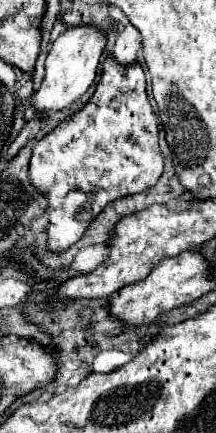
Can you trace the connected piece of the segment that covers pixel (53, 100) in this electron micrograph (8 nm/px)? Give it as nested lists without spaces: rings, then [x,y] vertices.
[[[76,25],[66,29],[52,43],[52,49],[46,57],[46,75],[42,79],[40,89],[36,91],[36,97],[32,97],[30,101],[36,113],[48,115],[52,111],[62,111],[64,107],[72,105],[78,97],[82,97],[94,83],[96,69],[104,49],[106,49],[106,35],[102,29],[94,25]]]

